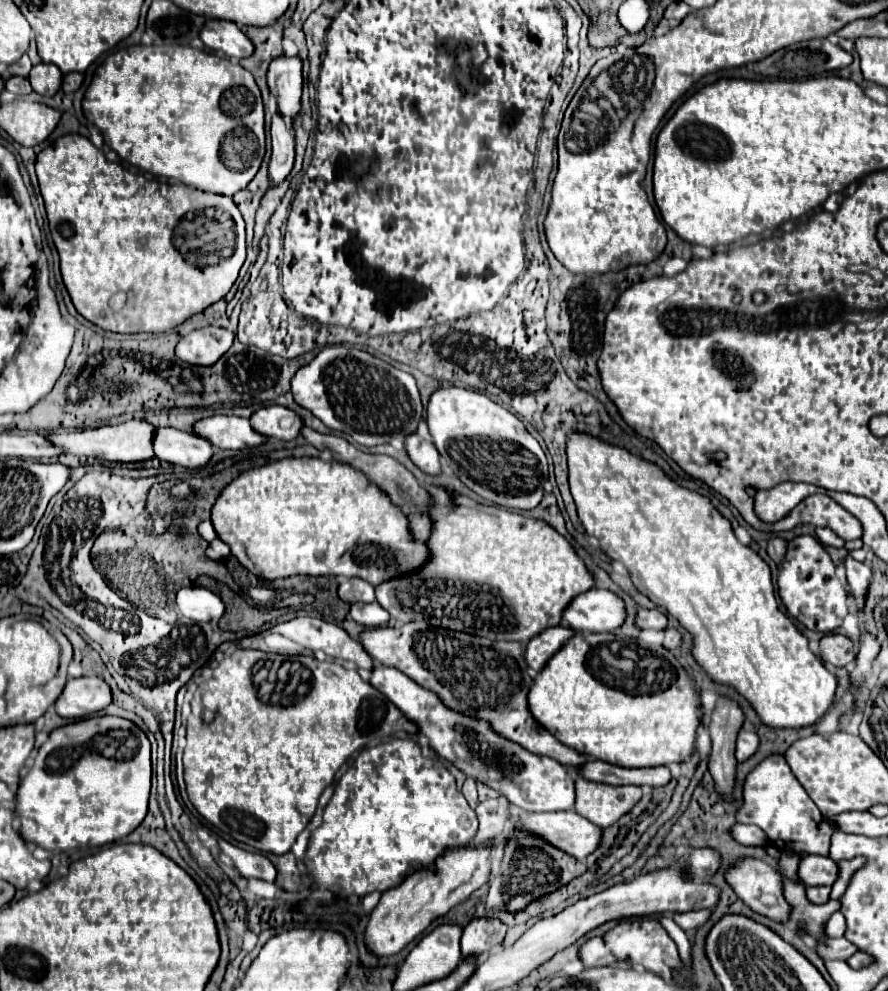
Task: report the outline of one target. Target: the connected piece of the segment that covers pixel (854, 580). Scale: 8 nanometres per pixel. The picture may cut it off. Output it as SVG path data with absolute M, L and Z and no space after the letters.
M846 557L844 563L846 563L846 577L848 577L848 585L850 585L850 595L858 607L858 611L862 611L866 605L868 587L872 583L872 569L854 561L852 557Z

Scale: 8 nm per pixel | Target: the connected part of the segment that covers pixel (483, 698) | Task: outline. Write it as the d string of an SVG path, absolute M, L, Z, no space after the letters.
M410 621L398 629L396 627L364 629L360 633L360 643L372 659L376 659L382 665L400 669L404 675L408 675L412 681L416 681L420 687L436 693L446 707L452 707L452 711L470 715L472 719L488 721L490 727L494 727L494 731L498 731L498 735L504 735L504 739L512 739L512 743L518 743L520 747L524 747L530 753L552 757L560 765L570 767L578 773L578 767L582 767L582 763L586 763L586 757L580 755L578 751L574 751L572 747L566 747L564 743L560 743L548 729L544 729L532 717L532 713L528 709L528 693L530 693L530 685L534 685L534 679L528 675L528 667L540 671L548 663L548 659L574 635L576 635L576 631L570 631L570 627L558 625L558 627L546 629L542 635L536 635L534 639L530 639L528 645L524 645L524 643L510 643L510 641L492 641L486 637L466 635L462 631L430 627L428 623L422 623L422 621Z

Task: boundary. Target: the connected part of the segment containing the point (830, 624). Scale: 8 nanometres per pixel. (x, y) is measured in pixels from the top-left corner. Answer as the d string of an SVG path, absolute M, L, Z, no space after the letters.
M798 535L788 541L786 559L778 567L778 595L786 611L810 631L832 633L848 615L848 593L836 575L830 555L814 535Z

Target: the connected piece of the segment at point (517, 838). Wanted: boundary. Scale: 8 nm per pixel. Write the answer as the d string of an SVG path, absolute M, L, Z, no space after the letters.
M514 835L514 839L506 843L506 851L502 853L500 863L492 871L486 909L504 909L510 913L518 913L540 897L568 885L582 873L586 873L586 863L566 855L564 851L558 851L558 847L550 847L550 843L546 843L544 839L538 839L536 835Z

